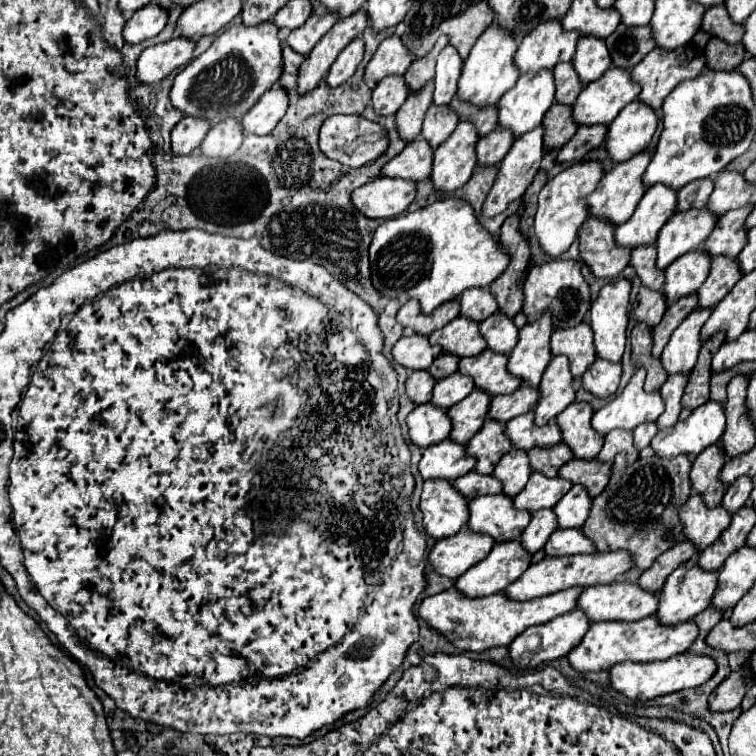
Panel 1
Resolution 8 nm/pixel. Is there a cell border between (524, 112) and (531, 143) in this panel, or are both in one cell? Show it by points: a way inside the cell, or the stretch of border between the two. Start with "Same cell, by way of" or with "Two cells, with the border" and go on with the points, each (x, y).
Two cells, with the border (515, 139), (523, 137), (524, 134), (531, 133), (532, 130), (539, 128), (541, 125)

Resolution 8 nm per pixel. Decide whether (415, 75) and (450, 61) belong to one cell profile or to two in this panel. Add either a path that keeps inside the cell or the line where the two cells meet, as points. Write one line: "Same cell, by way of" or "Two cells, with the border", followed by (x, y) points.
Two cells, with the border (432, 82), (438, 56), (449, 43)

